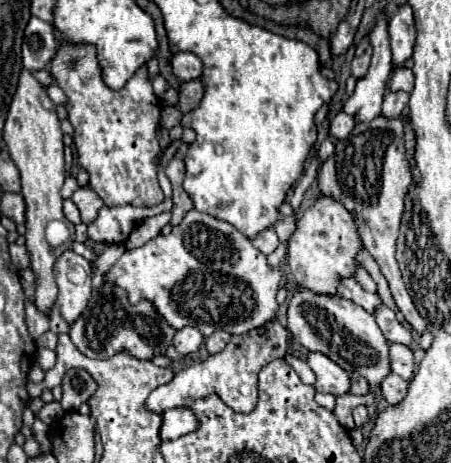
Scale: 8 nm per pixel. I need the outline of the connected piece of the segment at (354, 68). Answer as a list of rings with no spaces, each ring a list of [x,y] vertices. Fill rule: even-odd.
[[[363,38],[357,44],[355,58],[353,58],[353,64],[351,64],[351,74],[355,76],[355,80],[359,80],[359,78],[363,78],[367,74],[369,64],[371,64],[371,44],[369,44],[367,38]]]

